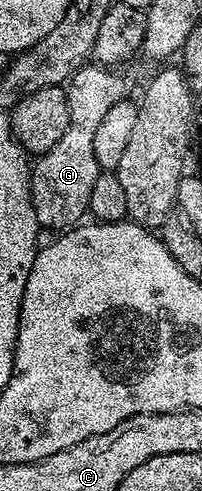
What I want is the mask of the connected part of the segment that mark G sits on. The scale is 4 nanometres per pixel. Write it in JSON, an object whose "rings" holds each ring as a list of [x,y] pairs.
{"rings":[[[87,63],[75,75],[70,77],[64,86],[67,95],[67,107],[69,108],[69,122],[67,131],[63,131],[63,139],[51,147],[51,151],[40,154],[32,162],[29,175],[29,187],[33,194],[33,210],[37,216],[37,224],[42,230],[57,229],[53,231],[64,231],[72,229],[74,225],[82,220],[81,216],[89,213],[89,204],[91,203],[91,190],[95,188],[95,179],[99,179],[102,169],[95,159],[95,134],[98,131],[99,123],[103,123],[107,111],[115,107],[115,103],[126,100],[129,89],[129,81],[123,74],[117,73],[116,68],[108,65],[98,65],[96,63]]]}

